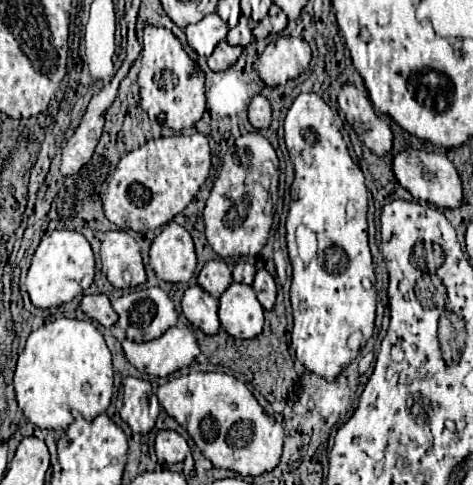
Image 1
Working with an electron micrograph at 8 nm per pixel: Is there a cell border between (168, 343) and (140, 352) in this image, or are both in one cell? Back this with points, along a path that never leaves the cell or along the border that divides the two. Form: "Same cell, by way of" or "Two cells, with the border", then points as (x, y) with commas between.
Same cell, by way of (154, 353)

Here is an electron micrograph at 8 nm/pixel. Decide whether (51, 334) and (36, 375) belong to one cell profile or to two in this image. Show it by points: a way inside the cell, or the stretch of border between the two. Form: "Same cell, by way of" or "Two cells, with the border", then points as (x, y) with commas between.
Same cell, by way of (45, 355)

